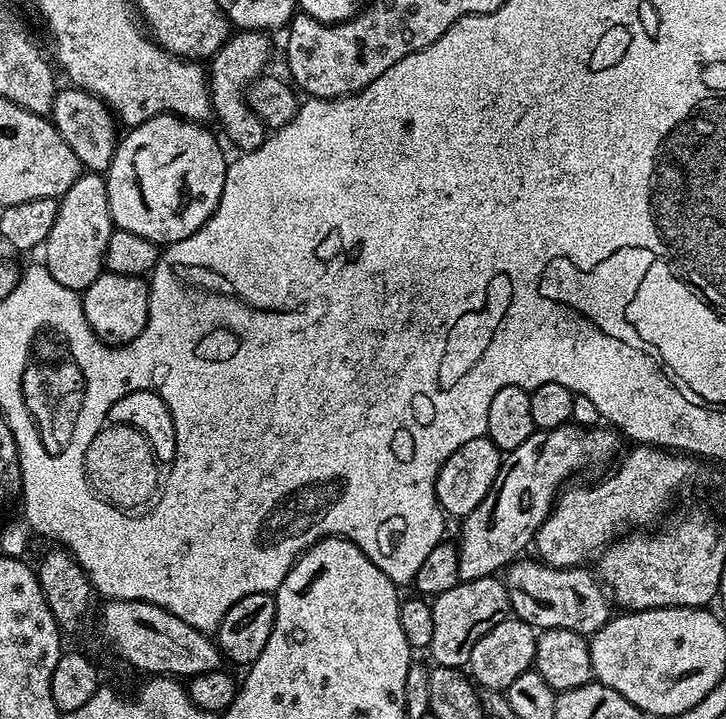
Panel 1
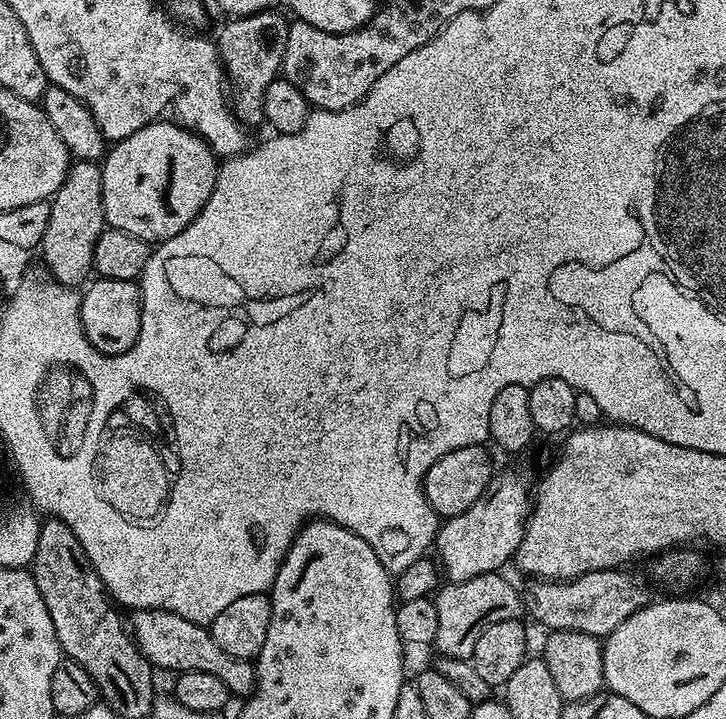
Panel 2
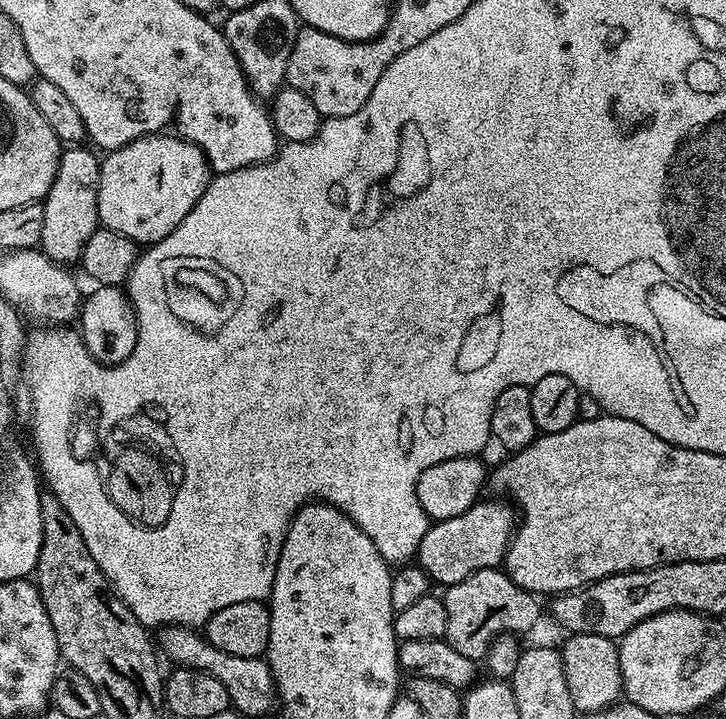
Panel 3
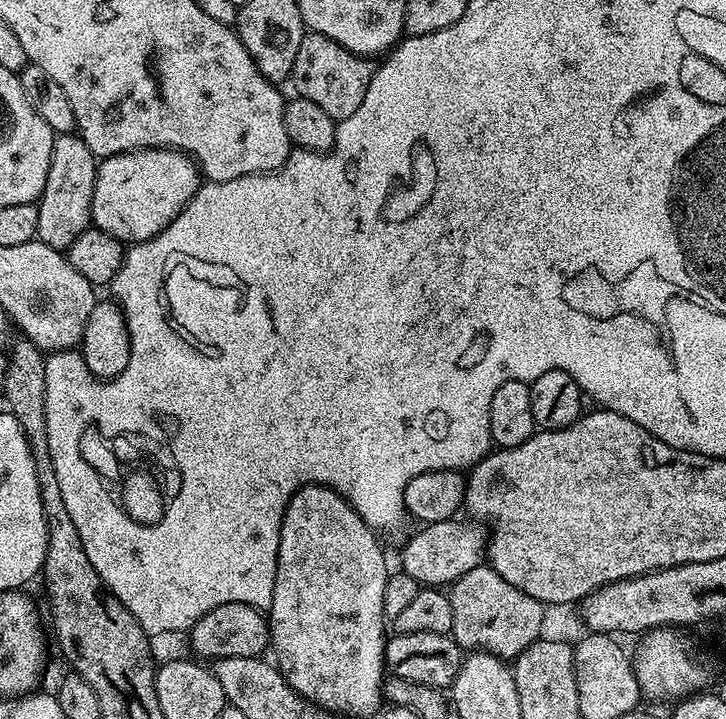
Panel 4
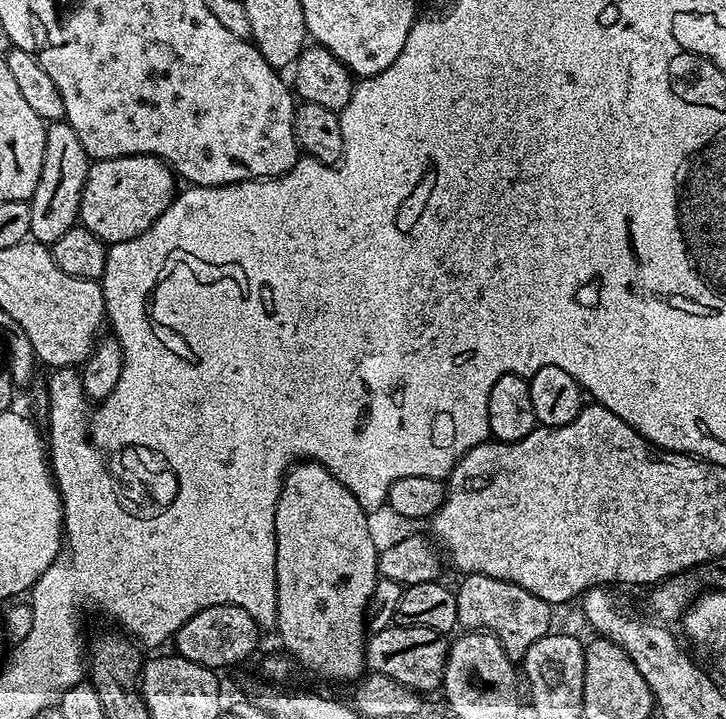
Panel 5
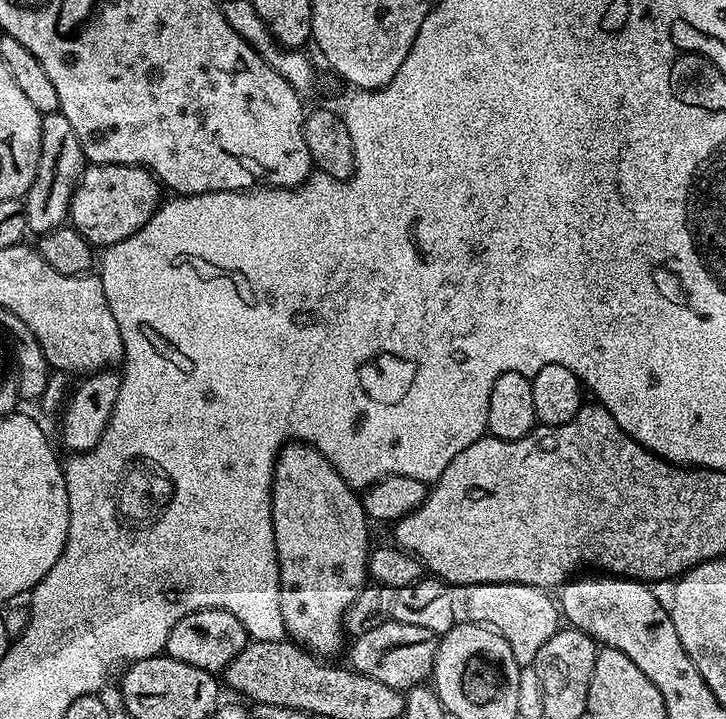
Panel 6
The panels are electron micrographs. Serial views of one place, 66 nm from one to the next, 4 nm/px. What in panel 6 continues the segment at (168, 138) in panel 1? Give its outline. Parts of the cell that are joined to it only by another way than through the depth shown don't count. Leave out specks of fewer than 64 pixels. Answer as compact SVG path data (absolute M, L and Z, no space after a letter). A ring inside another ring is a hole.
M88 164L72 195L71 227L76 228L78 234L82 234L82 238L86 238L89 244L101 244L101 249L107 250L111 244L130 238L130 234L142 230L142 226L150 222L150 218L162 203L160 192L162 193L160 181L147 168L140 168L136 164Z

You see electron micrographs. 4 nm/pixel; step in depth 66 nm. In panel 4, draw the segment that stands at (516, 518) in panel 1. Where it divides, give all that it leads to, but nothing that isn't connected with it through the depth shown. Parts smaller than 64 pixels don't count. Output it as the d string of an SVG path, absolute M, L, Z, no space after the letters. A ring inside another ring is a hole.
M460 518L425 524L404 544L404 549L400 552L399 567L410 578L414 578L421 586L451 586L455 584L462 574L470 574L470 570L481 567L486 560L486 549L488 546L489 531L483 523L467 522L463 524Z

